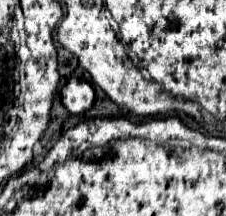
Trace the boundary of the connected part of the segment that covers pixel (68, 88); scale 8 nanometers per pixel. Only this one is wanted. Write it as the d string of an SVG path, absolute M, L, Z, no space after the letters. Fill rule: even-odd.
M70 78L68 84L62 88L62 104L72 114L84 114L94 106L96 94L90 82L80 78Z

